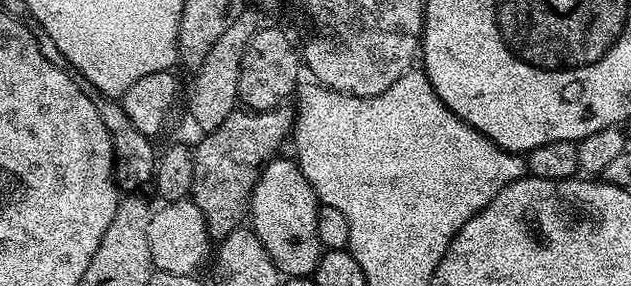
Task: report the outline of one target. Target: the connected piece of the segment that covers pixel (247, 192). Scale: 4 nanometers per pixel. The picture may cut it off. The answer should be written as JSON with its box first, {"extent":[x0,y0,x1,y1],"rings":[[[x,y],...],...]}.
{"extent":[191,104,295,240],"rings":[[[282,104],[274,110],[250,110],[237,108],[219,128],[206,133],[202,142],[193,150],[193,189],[191,200],[203,212],[203,220],[209,229],[210,239],[220,240],[238,229],[241,221],[246,221],[249,212],[249,201],[253,195],[255,184],[268,162],[277,157],[277,149],[283,140],[290,137],[295,114],[288,105]]]}

